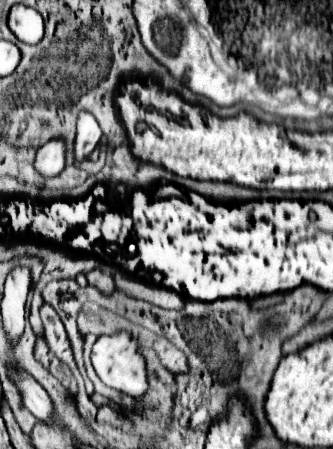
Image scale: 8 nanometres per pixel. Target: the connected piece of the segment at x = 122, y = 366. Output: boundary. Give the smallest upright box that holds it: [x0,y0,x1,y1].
[92,332,148,398]

